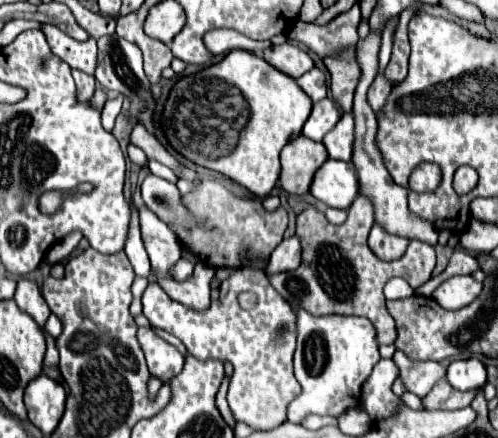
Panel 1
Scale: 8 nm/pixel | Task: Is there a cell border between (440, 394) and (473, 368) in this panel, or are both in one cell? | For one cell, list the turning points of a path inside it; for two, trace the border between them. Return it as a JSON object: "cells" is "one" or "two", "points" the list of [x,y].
{"cells":"two","points":[[446,379],[454,388],[456,388],[456,390],[468,391],[483,387]]}

